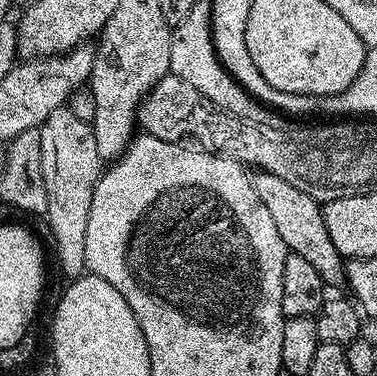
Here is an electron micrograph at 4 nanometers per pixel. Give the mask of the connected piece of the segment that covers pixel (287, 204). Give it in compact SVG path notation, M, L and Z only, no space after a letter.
M257 172L252 175L255 196L263 200L263 208L267 208L271 221L275 224L275 232L283 236L283 244L286 251L303 256L323 276L326 287L342 285L345 282L345 263L341 253L331 244L331 236L327 236L327 224L325 223L325 211L322 203L316 202L307 192L299 192L287 180L279 180L279 176Z

